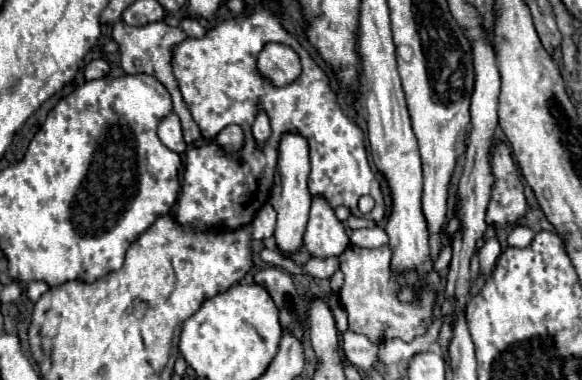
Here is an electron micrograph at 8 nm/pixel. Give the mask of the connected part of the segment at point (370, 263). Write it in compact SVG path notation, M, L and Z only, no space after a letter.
M348 246L340 256L340 270L344 272L344 286L338 292L340 304L348 314L348 324L352 332L366 334L374 344L380 344L390 338L400 338L404 342L412 342L414 336L420 336L432 320L434 298L438 288L438 274L432 272L424 278L424 292L420 306L406 306L396 298L398 284L390 272L390 248L380 246L374 250Z

